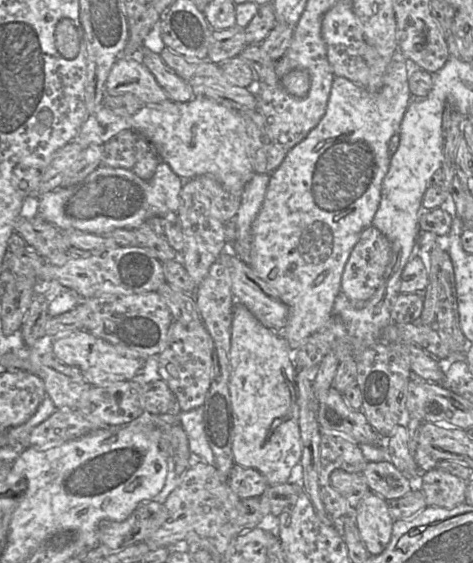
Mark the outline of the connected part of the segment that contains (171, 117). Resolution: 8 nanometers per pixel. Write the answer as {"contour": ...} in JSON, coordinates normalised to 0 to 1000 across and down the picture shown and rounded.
{"contour":[[[406,174],[402,179],[391,183],[368,181],[353,176],[338,183],[304,187],[296,195],[292,195],[279,206],[279,231],[290,233],[317,250],[317,254],[328,263],[338,286],[353,290],[362,302],[376,314],[395,320],[416,313],[442,311],[452,314],[480,339],[495,346],[505,346],[514,343],[518,330],[539,309],[522,274],[522,240],[518,234],[518,220],[507,206],[507,199],[514,197],[493,197],[467,185],[461,185],[450,178],[442,178],[436,174]]]}

